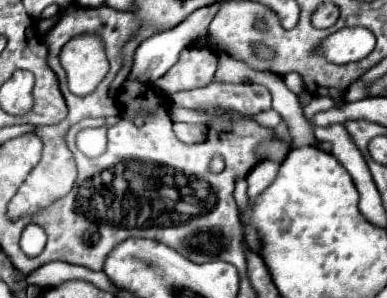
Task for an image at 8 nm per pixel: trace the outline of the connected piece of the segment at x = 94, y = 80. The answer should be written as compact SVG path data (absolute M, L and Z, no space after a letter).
M78 34L64 44L60 62L68 76L72 94L90 94L108 74L108 58L104 42L98 34Z

